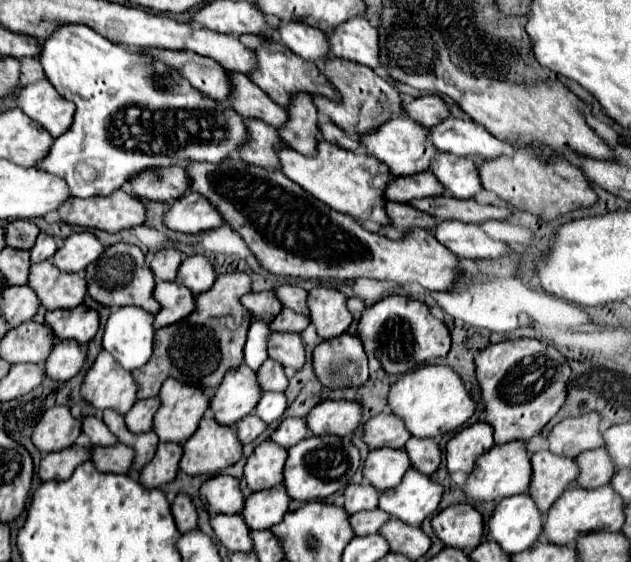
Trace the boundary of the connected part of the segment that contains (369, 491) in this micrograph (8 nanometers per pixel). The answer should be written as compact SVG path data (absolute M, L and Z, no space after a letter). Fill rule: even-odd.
M361 483L361 485L347 485L345 487L345 511L349 515L359 513L359 511L369 511L377 507L377 499L379 499L379 491L375 487L371 487L369 483Z

